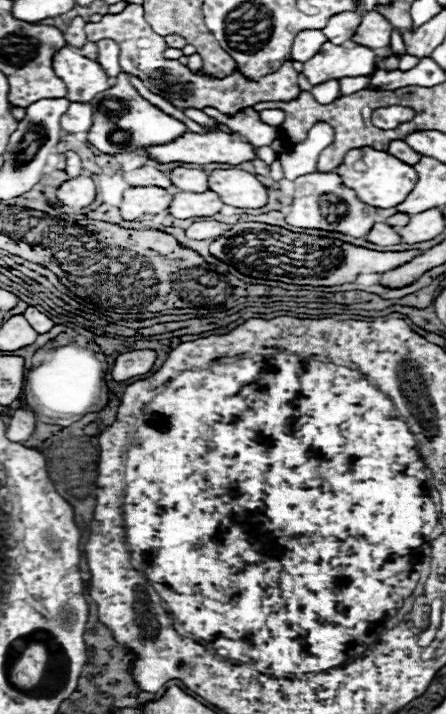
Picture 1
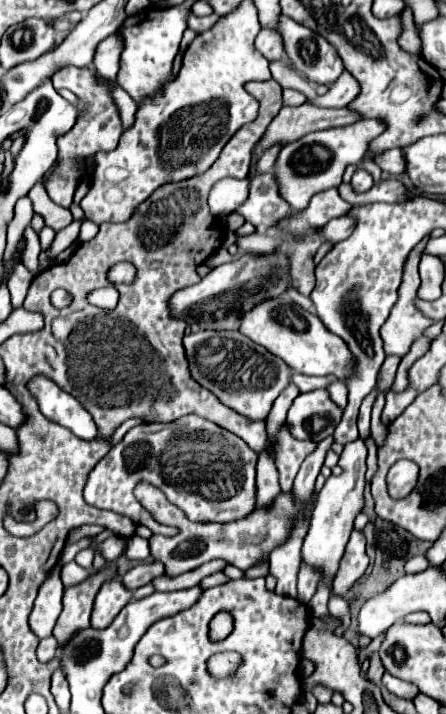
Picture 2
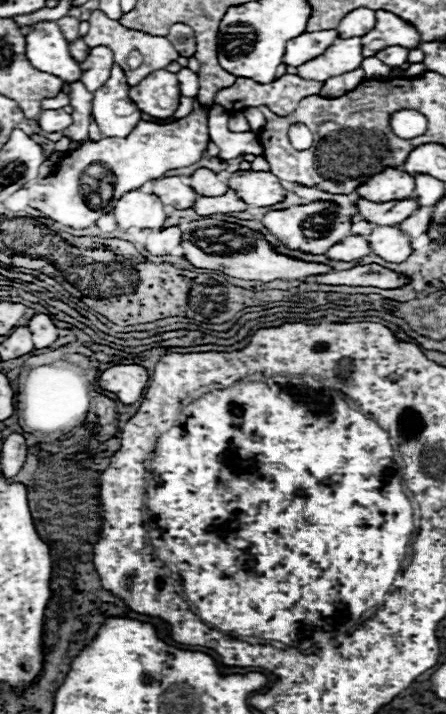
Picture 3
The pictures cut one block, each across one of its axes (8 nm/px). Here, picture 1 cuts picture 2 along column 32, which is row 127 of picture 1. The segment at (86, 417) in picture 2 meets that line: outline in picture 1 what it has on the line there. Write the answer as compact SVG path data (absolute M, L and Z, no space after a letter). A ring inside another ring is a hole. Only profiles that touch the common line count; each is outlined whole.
M388 106L388 108L378 108L372 114L372 124L382 130L396 128L404 122L410 122L414 118L414 110L406 106Z

